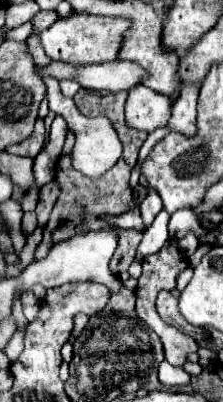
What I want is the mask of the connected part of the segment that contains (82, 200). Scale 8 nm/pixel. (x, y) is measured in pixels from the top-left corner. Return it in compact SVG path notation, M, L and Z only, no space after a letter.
M124 142L124 154L122 158L118 160L118 164L102 174L100 178L84 178L78 170L74 170L70 166L70 156L60 156L58 160L58 166L56 166L56 180L60 182L60 198L58 202L54 204L54 210L52 210L52 216L50 216L50 222L44 230L44 240L42 244L38 246L34 258L42 258L48 254L48 250L52 248L52 244L64 240L64 238L70 238L74 234L82 234L82 232L88 232L88 230L102 230L102 228L114 228L110 226L108 222L100 220L100 214L122 214L134 206L128 206L130 200L132 200L132 192L128 188L128 178L130 178L130 172L132 172L134 164L128 164L126 162L126 142Z

